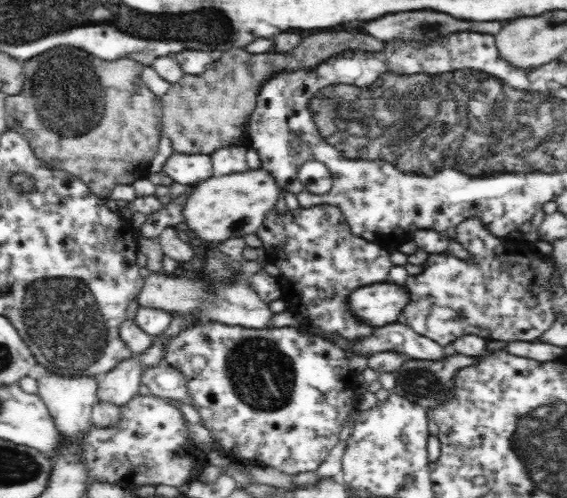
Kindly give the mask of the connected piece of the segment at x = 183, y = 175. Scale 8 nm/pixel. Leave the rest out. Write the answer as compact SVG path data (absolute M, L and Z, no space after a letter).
M174 152L163 165L162 171L174 182L196 187L213 176L212 158L206 154Z

